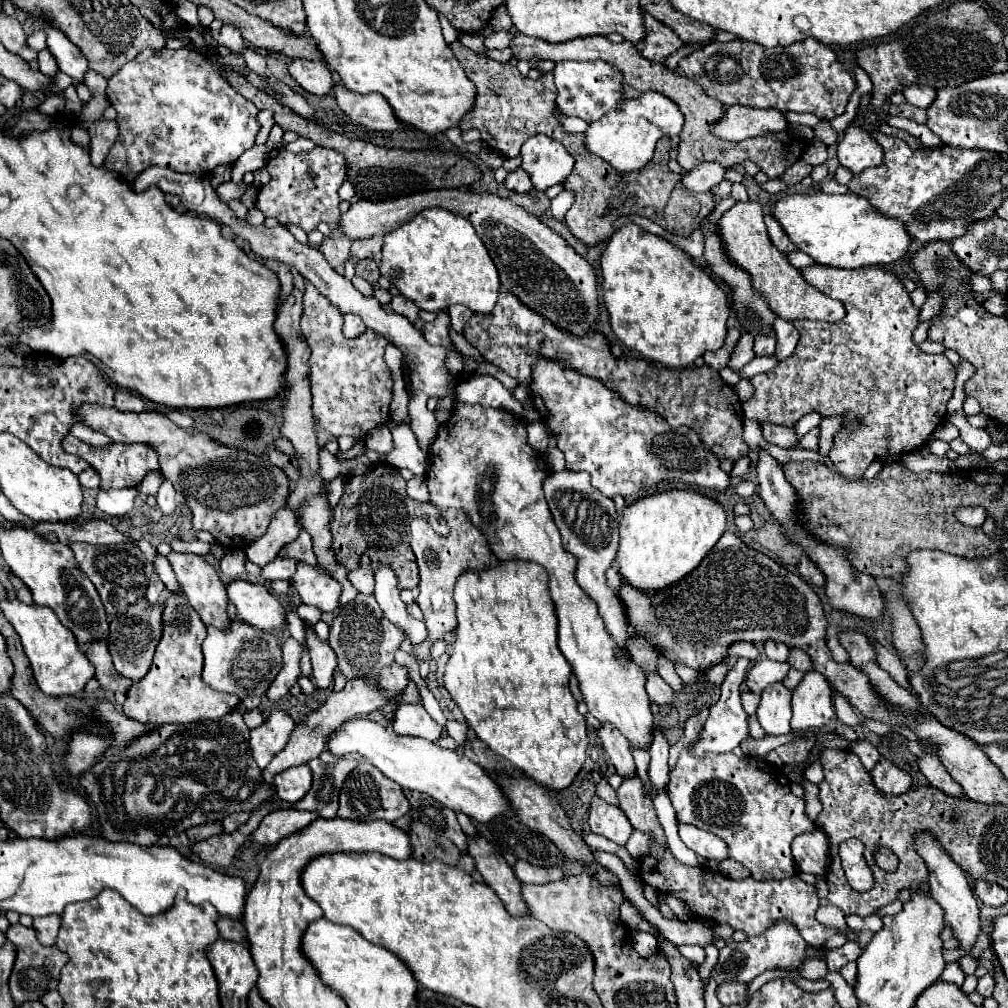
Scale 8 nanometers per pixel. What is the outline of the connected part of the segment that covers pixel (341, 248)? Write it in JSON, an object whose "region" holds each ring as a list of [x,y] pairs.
{"region":[[[334,229],[328,237],[324,237],[324,241],[320,245],[320,253],[332,265],[332,269],[342,273],[344,263],[346,263],[348,253],[350,253],[350,245],[352,243],[348,239],[344,239],[344,235],[338,229]]]}

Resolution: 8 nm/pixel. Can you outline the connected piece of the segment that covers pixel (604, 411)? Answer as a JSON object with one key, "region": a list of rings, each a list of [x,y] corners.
{"region":[[[538,359],[530,389],[536,411],[544,417],[556,435],[558,449],[566,455],[566,469],[590,473],[592,487],[610,499],[616,495],[652,495],[654,489],[676,481],[718,493],[730,487],[728,473],[720,469],[720,461],[702,447],[692,429],[672,429],[660,415],[638,411],[598,379],[564,371],[558,361]]]}

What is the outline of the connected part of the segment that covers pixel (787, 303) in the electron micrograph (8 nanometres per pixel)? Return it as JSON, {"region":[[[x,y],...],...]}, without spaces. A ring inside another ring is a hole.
{"region":[[[746,201],[736,203],[732,209],[728,209],[720,221],[718,221],[718,233],[724,243],[724,251],[728,259],[744,269],[750,275],[752,287],[764,297],[772,313],[784,321],[796,321],[796,319],[814,319],[814,321],[840,321],[844,317],[844,305],[836,299],[830,299],[828,295],[822,295],[818,289],[808,285],[800,271],[794,269],[786,255],[780,253],[770,241],[764,225],[764,213],[758,203]]]}

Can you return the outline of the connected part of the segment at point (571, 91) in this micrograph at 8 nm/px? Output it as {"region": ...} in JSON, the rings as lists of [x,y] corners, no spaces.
{"region":[[[564,61],[556,63],[554,83],[558,89],[556,105],[568,117],[580,117],[588,123],[600,119],[622,99],[622,75],[606,61]]]}

